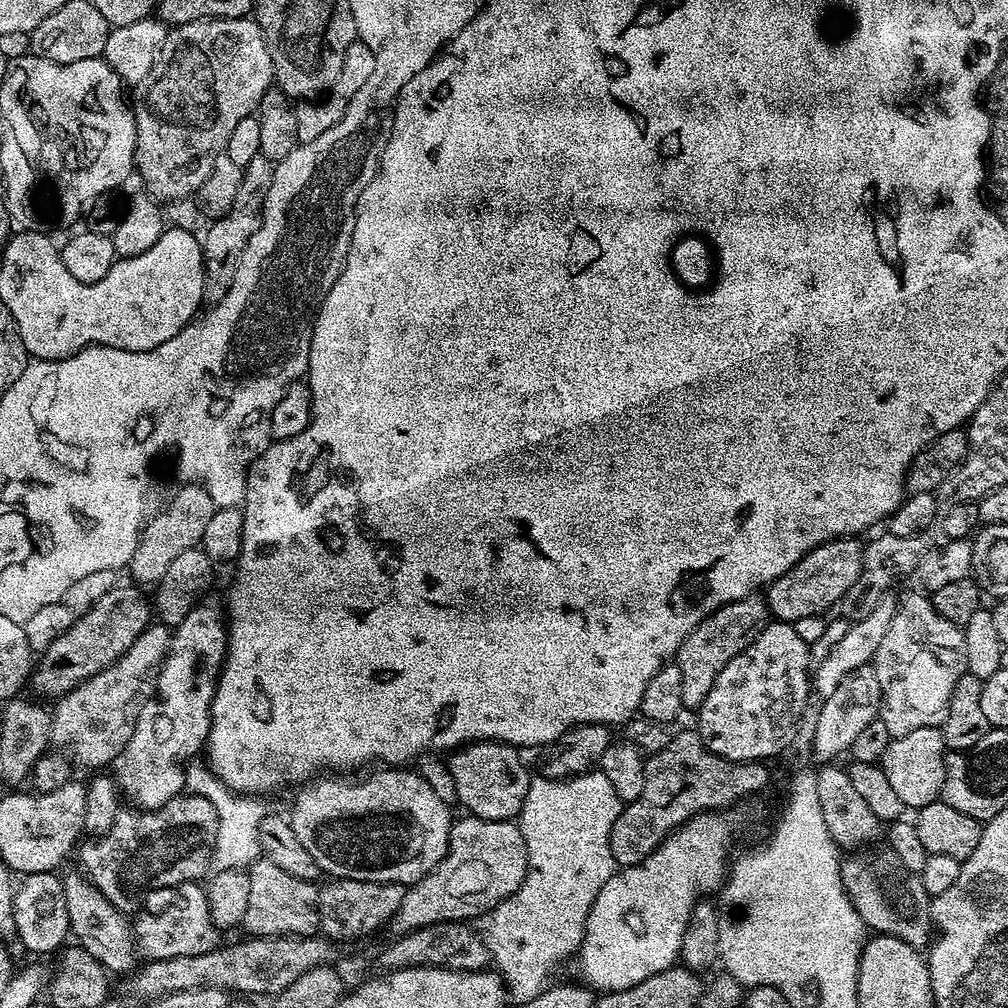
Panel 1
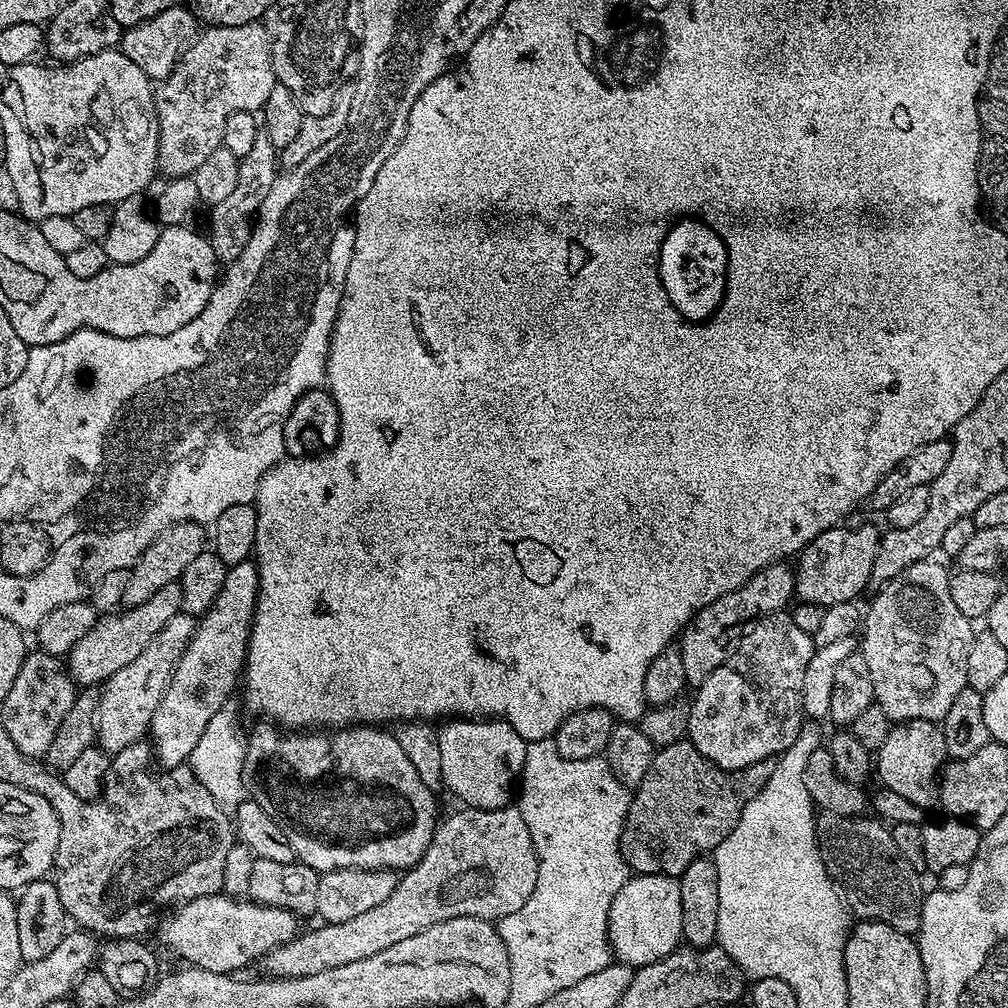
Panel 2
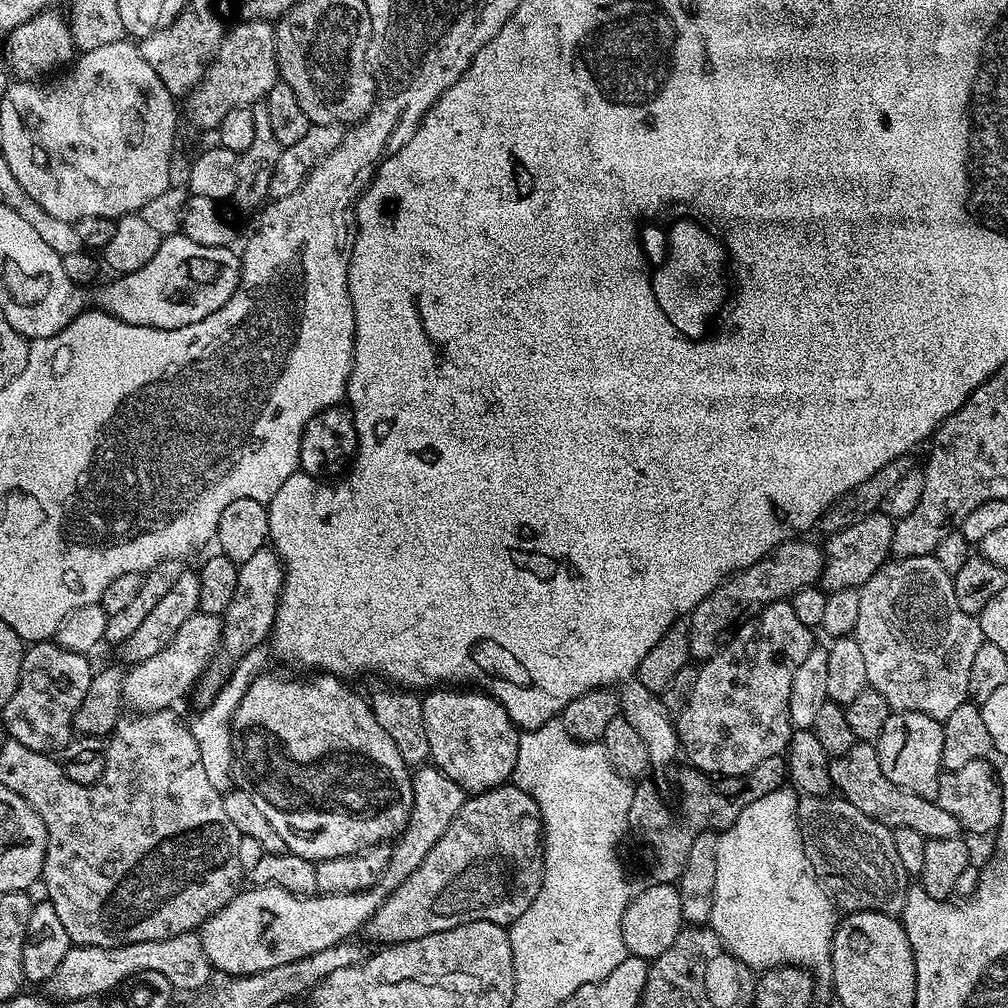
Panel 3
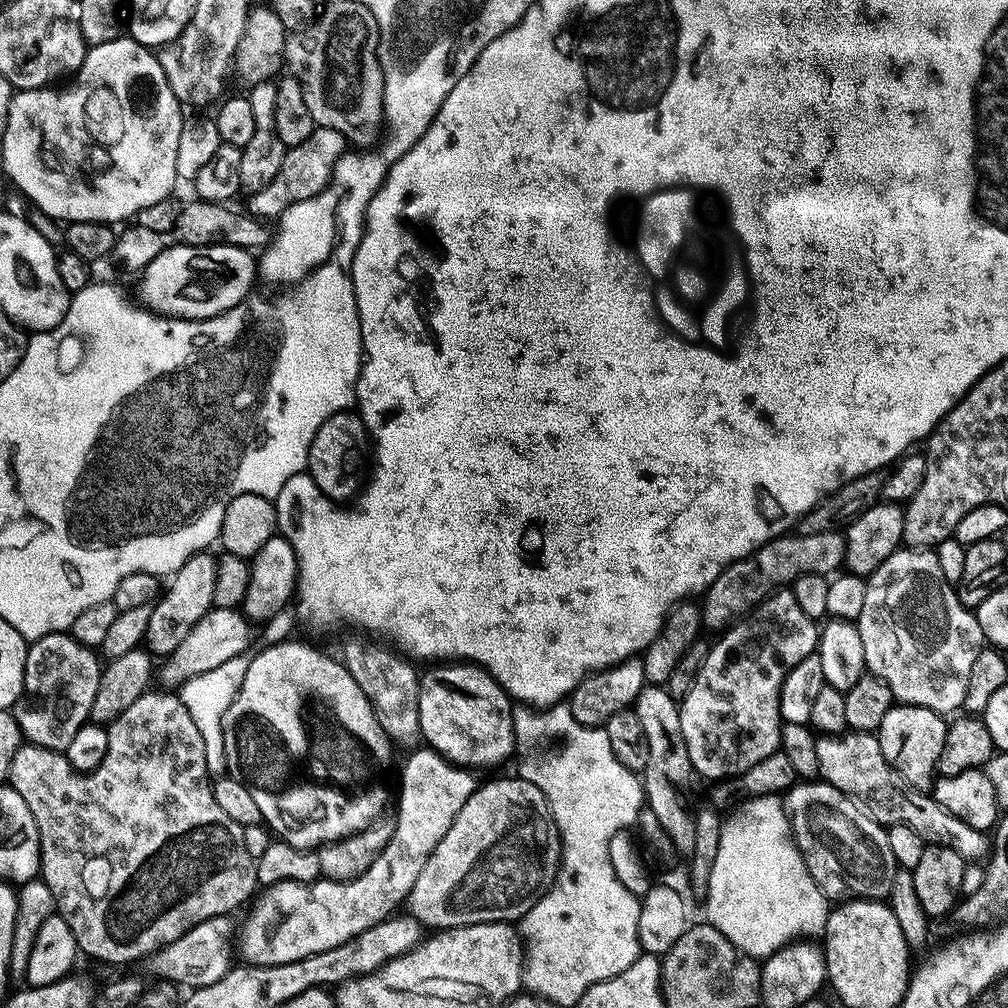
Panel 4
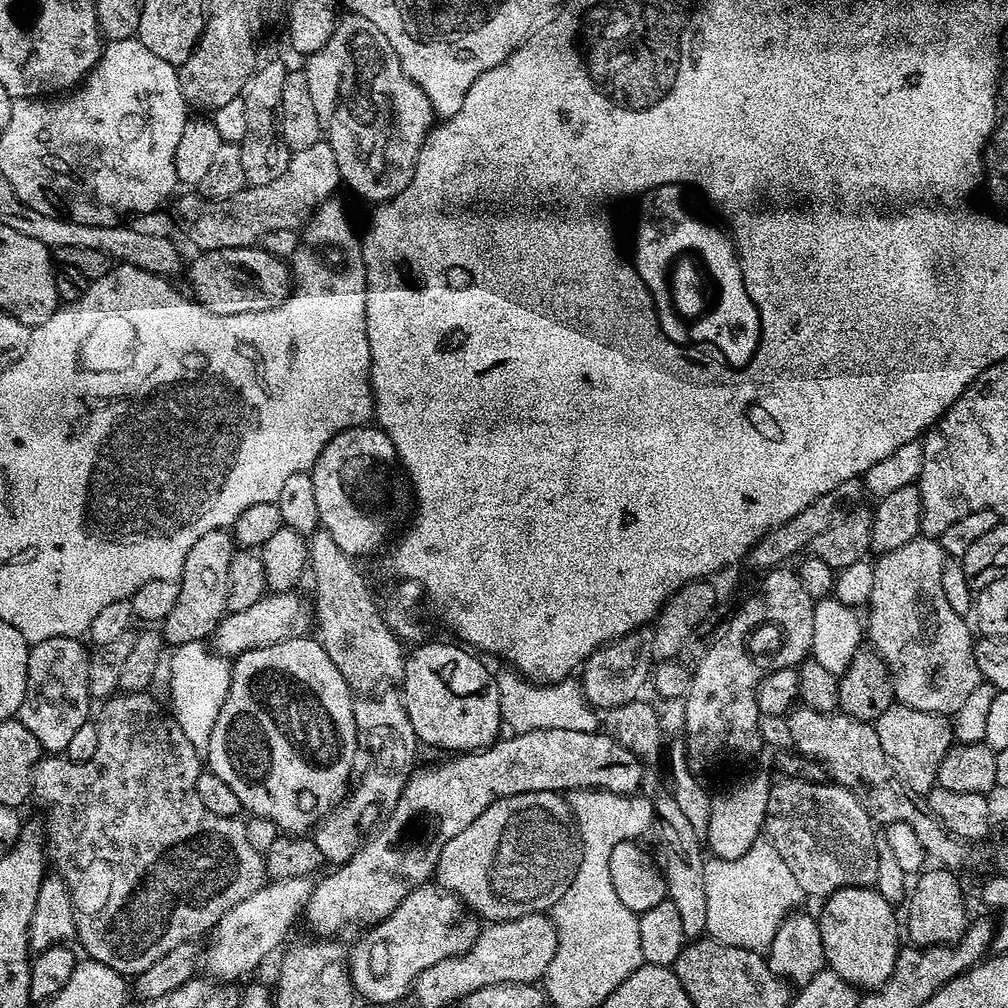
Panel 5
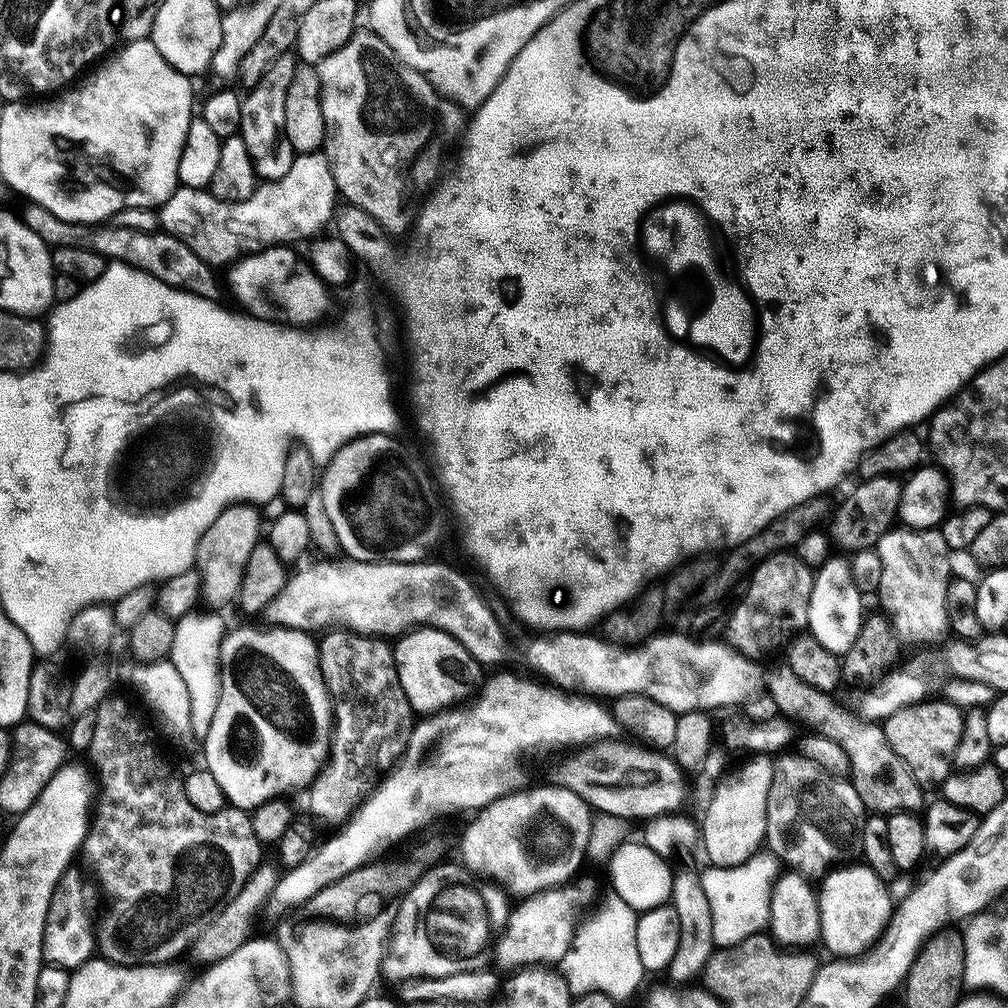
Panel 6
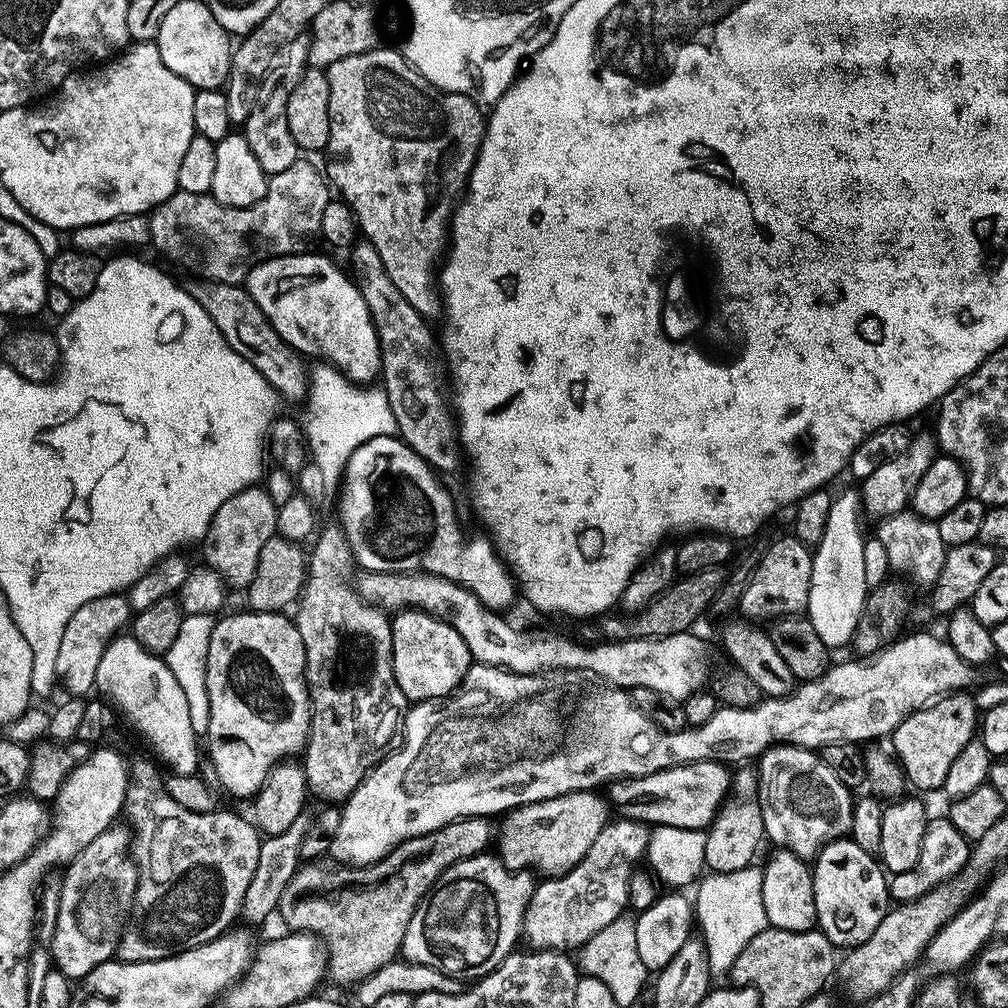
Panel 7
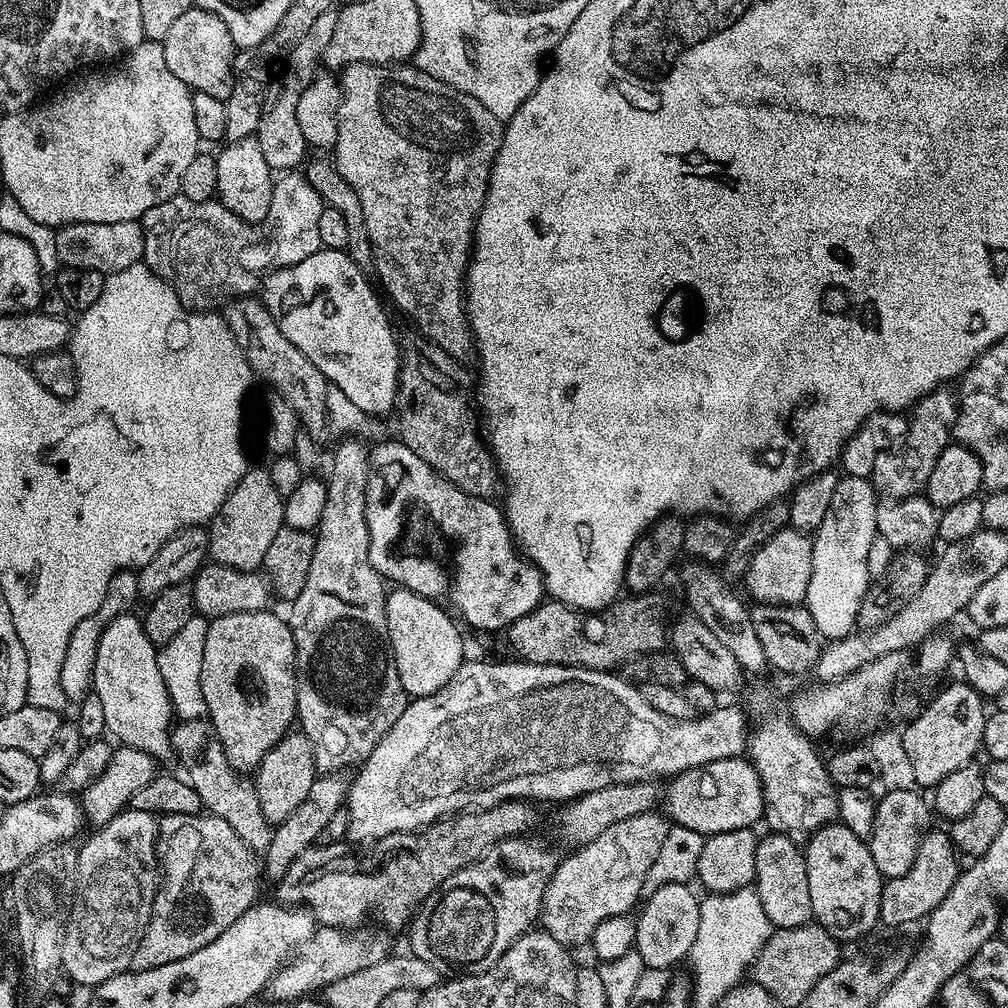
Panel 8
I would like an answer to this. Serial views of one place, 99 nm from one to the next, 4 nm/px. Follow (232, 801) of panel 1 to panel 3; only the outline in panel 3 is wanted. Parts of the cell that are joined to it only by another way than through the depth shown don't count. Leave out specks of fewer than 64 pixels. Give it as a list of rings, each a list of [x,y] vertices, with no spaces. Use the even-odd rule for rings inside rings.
[[[260,645],[254,650],[248,650],[238,660],[228,679],[216,692],[215,696],[207,703],[209,704],[200,715],[189,723],[191,733],[198,745],[198,752],[202,757],[202,766],[205,767],[206,778],[213,784],[214,788],[224,793],[231,789],[232,764],[233,764],[233,742],[232,742],[232,718],[242,702],[243,695],[254,682],[254,678],[264,674],[267,669],[268,658],[272,652],[267,645]]]

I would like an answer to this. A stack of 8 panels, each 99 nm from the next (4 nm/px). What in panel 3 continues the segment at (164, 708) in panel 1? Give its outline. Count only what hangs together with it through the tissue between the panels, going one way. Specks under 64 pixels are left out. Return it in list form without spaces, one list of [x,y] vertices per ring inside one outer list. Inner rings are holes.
[[[265,546],[255,551],[238,567],[238,586],[234,586],[234,598],[224,611],[220,629],[220,652],[205,669],[198,681],[198,692],[212,698],[228,679],[229,672],[248,650],[263,645],[271,637],[276,626],[276,611],[284,585],[284,564],[275,547]]]

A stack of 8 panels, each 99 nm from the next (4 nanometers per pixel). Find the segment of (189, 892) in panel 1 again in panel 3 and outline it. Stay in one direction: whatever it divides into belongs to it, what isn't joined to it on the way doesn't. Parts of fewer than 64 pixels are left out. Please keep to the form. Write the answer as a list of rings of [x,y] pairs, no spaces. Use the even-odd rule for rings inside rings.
[[[255,886],[242,890],[222,910],[214,913],[204,921],[198,929],[202,946],[206,950],[206,958],[212,963],[217,973],[225,972],[225,977],[252,976],[256,972],[265,972],[274,966],[282,966],[286,962],[294,962],[298,958],[306,958],[310,954],[318,954],[335,944],[343,944],[356,931],[363,929],[368,919],[384,905],[386,897],[383,887],[367,888],[365,892],[350,894],[317,894],[315,896],[295,896],[278,886]]]

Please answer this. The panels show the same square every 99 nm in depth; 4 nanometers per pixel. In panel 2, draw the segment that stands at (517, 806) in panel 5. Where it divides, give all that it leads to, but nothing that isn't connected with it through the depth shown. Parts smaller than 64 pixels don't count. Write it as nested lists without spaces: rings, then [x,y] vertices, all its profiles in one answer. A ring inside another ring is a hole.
[[[509,806],[507,808],[499,808],[498,810],[482,810],[481,808],[461,807],[461,812],[456,812],[453,816],[448,816],[439,821],[436,833],[432,836],[432,845],[426,850],[426,854],[422,854],[422,858],[417,864],[407,869],[397,879],[394,886],[394,894],[390,894],[390,898],[386,898],[386,902],[381,902],[379,906],[373,906],[371,910],[365,910],[363,914],[358,914],[358,918],[349,918],[346,922],[334,922],[333,924],[321,923],[320,928],[312,928],[309,932],[301,931],[290,942],[286,942],[282,946],[278,946],[274,950],[270,950],[262,958],[262,965],[269,977],[281,976],[282,978],[306,978],[306,974],[322,974],[322,970],[334,970],[334,966],[346,966],[346,962],[359,962],[362,958],[370,958],[370,954],[378,954],[382,950],[387,950],[390,946],[394,946],[398,942],[411,938],[413,934],[422,934],[422,930],[428,929],[430,926],[438,926],[438,922],[446,922],[450,918],[482,918],[483,920],[491,920],[499,922],[506,914],[514,914],[514,910],[522,910],[522,906],[526,906],[526,898],[530,898],[530,894],[534,894],[534,882],[538,882],[538,858],[534,850],[534,842],[530,838],[530,830],[526,826],[526,818],[522,818],[519,807]]]

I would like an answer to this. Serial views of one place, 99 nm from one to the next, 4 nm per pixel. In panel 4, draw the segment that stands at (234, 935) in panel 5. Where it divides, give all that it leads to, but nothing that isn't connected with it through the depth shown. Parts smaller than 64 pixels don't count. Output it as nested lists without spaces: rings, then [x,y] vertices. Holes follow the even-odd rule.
[[[231,915],[215,916],[206,922],[198,922],[182,938],[175,940],[161,948],[160,951],[152,953],[150,963],[157,972],[159,979],[171,982],[185,989],[201,988],[218,982],[233,967],[232,960],[232,919]]]

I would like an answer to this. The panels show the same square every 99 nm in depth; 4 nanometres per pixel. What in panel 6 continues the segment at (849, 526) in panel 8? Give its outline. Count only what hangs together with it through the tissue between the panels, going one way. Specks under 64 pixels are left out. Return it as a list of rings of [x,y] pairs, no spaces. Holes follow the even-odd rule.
[[[833,555],[822,567],[815,569],[812,577],[807,631],[818,638],[826,650],[843,657],[844,652],[854,646],[854,638],[858,638],[866,615],[866,609],[860,600],[863,600],[862,594],[850,578],[848,560],[843,555]]]

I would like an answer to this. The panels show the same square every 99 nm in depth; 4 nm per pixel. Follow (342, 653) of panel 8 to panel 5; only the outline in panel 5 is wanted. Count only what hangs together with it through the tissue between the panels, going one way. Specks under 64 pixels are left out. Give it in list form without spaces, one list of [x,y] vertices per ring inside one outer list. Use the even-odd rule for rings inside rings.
[[[392,688],[379,692],[361,695],[354,703],[356,731],[360,734],[368,732],[368,740],[372,743],[372,761],[365,766],[360,781],[358,776],[348,795],[314,829],[318,850],[322,850],[322,858],[332,866],[339,866],[354,858],[357,850],[369,839],[372,824],[379,825],[382,818],[394,810],[408,777],[418,764],[418,741],[414,726],[410,726],[408,721],[401,693]]]

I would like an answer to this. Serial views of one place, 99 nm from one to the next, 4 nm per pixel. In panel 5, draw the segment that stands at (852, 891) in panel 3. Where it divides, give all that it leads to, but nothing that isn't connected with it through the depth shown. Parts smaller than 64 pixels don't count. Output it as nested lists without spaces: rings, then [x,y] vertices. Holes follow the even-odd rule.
[[[781,779],[773,783],[769,790],[769,805],[766,806],[764,828],[767,839],[782,854],[790,874],[798,878],[798,886],[805,897],[833,896],[843,888],[871,888],[878,878],[878,832],[858,798],[835,782],[817,782],[814,780]]]

